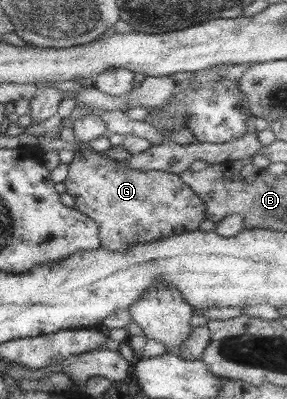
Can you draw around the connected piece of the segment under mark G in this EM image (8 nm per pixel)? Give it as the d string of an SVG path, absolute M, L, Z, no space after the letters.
M90 147L76 150L63 183L67 194L75 201L75 208L98 224L101 247L107 251L128 251L137 244L151 243L170 235L198 230L206 220L205 203L178 174L171 171L128 169L124 167L124 161L114 160Z

